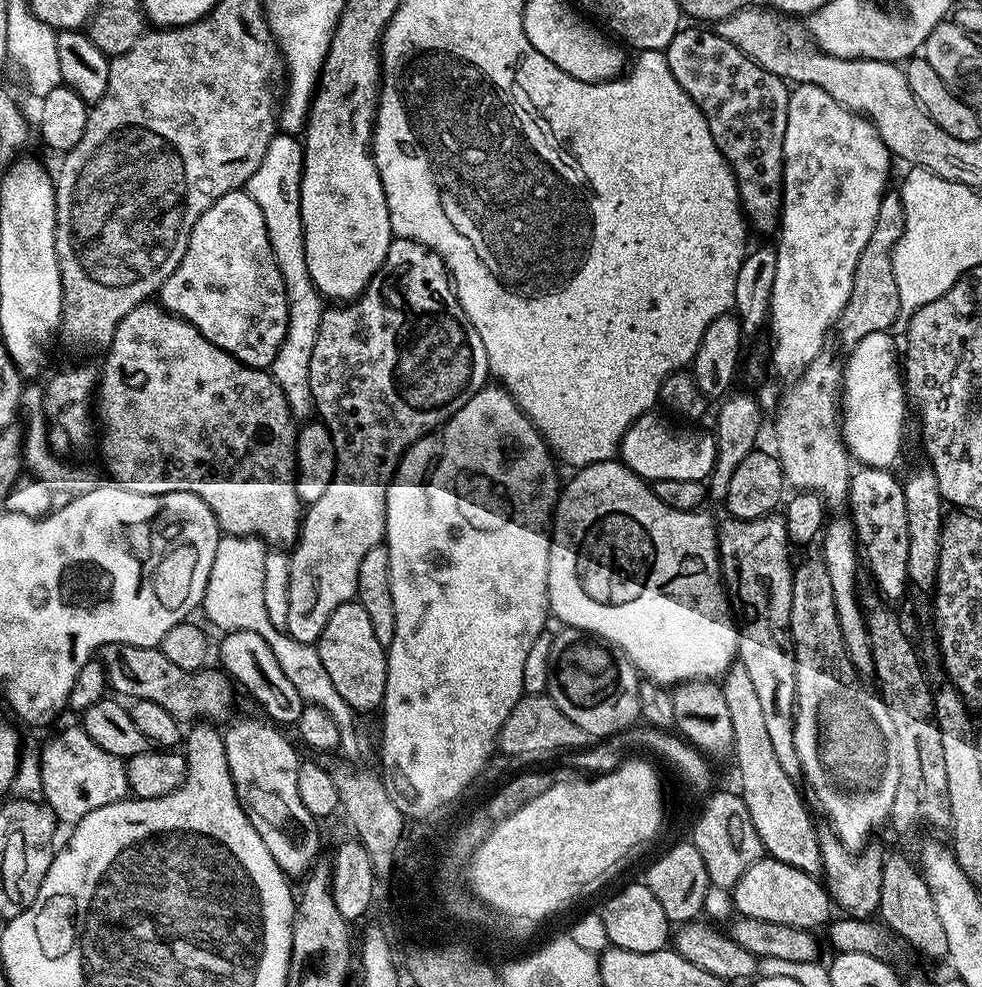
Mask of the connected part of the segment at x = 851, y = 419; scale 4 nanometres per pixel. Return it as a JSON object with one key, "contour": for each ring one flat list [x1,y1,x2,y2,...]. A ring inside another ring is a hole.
{"contour":[[891,331,875,332,874,334,866,334,866,338,862,338,862,342,858,342,855,348,847,353,844,361,844,382,842,385,842,431,844,434,844,445,848,448,851,459,853,461,861,460,859,463,866,468,886,468,891,469,892,463,900,456,900,447,904,444,904,404,906,408,906,389,902,379,902,360,898,355,898,340,892,337]]}

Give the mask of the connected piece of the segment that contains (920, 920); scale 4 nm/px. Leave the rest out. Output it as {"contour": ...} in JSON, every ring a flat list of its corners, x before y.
{"contour":[[885,859,882,870,882,898,880,899,879,919,889,932,900,936,912,948,917,948,932,960,947,957,945,929,938,920,930,890,921,876,921,870,906,860]]}

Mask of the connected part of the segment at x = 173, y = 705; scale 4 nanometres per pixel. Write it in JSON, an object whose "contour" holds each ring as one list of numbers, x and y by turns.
{"contour":[[107,644,105,648,100,649,98,659,108,679,109,689,117,697,128,696,129,701,158,702,158,706,162,706,162,710,170,710,170,714,175,720,181,722,220,722,220,719,232,708,234,684,228,673,219,667,209,666,193,672,182,670,178,666,174,666,174,662,170,662,170,658,166,658,166,654,162,654,159,647,147,648,146,646,130,646,129,644]]}

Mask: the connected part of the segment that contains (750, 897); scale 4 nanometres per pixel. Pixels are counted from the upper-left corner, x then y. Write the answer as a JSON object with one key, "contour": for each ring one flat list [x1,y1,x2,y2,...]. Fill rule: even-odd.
{"contour":[[761,858,754,862,754,866,750,866,750,870,742,874,742,878,738,878,730,891,733,909,739,915,762,918,762,922,782,922,782,926,820,930,820,927,823,929,834,916,832,897,817,877,802,870,794,870,794,866,786,866,786,862,771,858]]}

